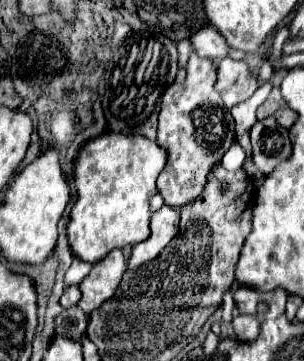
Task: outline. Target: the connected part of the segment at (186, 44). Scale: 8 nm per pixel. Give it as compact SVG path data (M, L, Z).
M181 40L181 42L177 44L177 50L179 50L179 68L183 68L183 66L187 64L189 56L191 56L191 52L193 52L191 40Z

